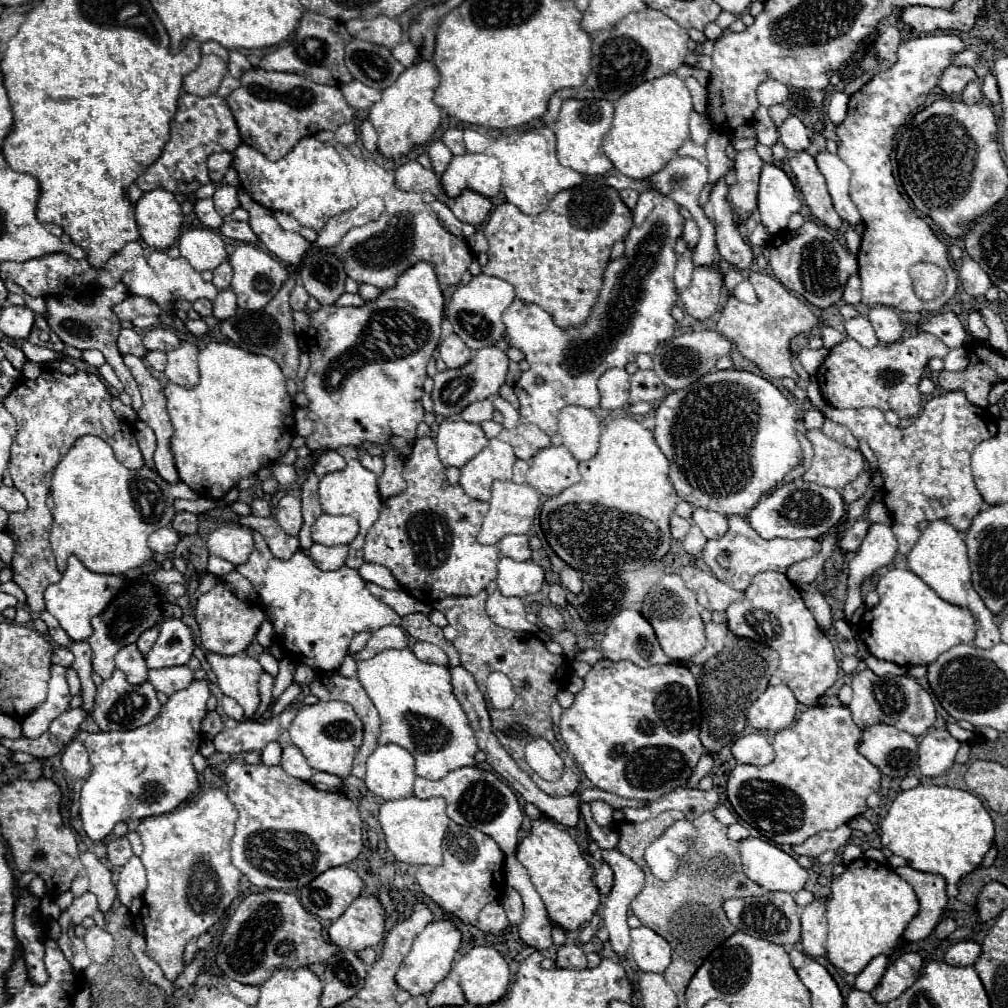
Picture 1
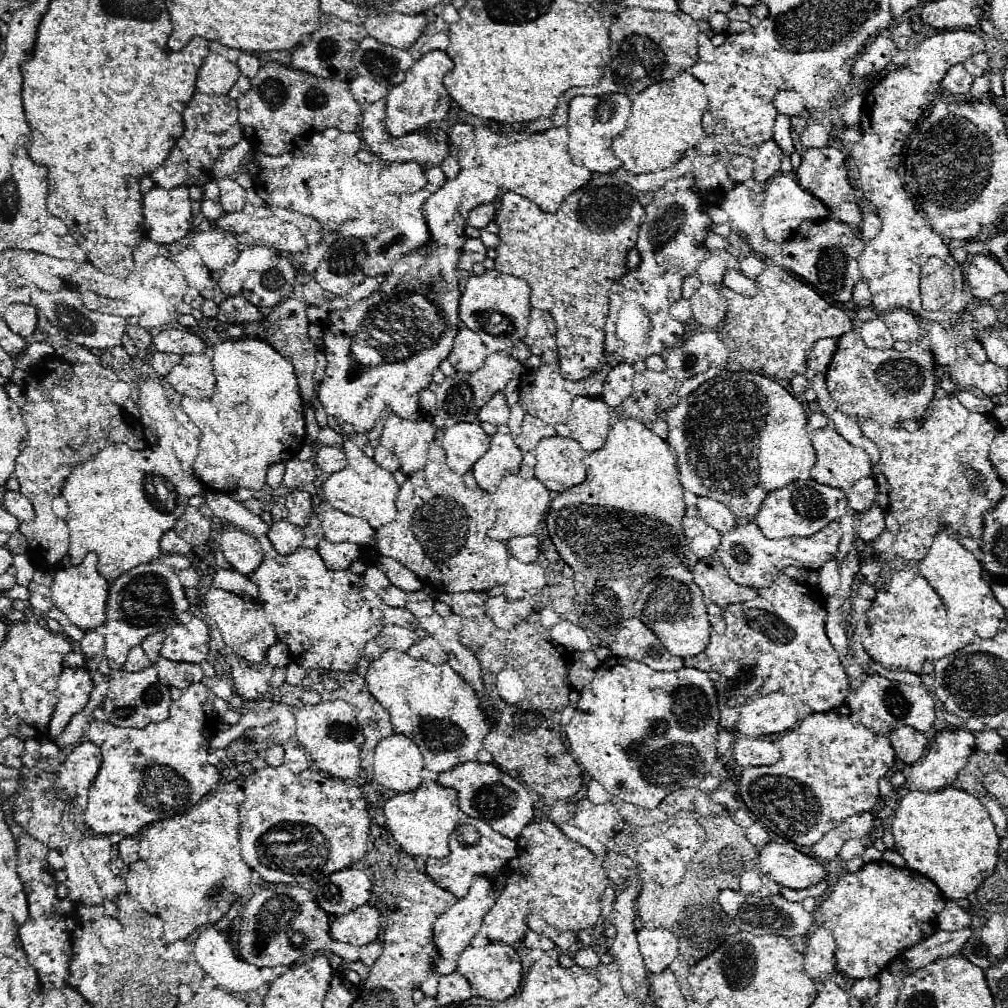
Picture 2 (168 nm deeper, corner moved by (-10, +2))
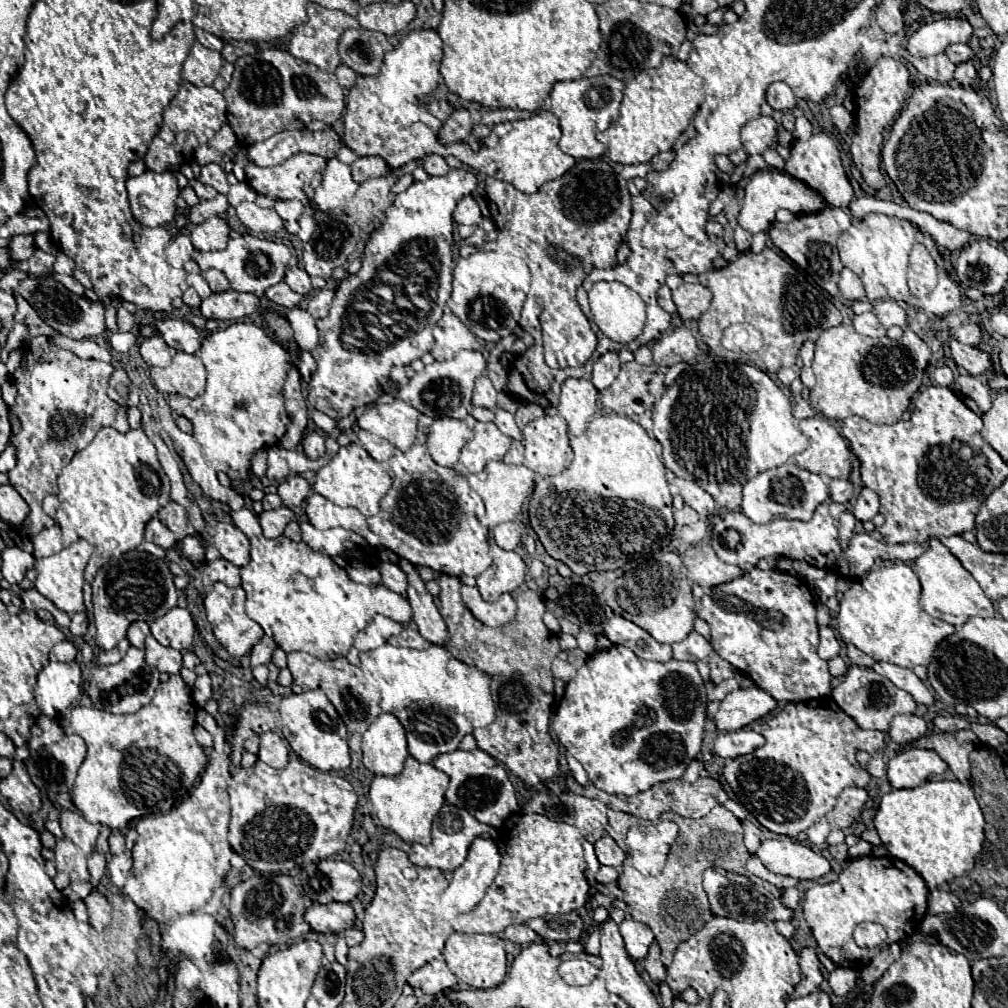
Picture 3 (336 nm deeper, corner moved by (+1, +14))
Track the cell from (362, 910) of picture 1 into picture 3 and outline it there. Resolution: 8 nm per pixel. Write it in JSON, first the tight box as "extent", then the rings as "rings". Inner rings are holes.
{"extent":[304,903,356,933],"rings":[[[312,903],[304,911],[304,921],[316,931],[316,933],[342,933],[350,927],[354,927],[356,915],[348,903]]]}

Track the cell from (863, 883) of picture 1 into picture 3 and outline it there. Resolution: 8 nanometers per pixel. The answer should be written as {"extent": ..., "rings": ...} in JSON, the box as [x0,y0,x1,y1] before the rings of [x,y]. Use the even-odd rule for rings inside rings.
{"extent":[802,855,928,971],"rings":[[[866,855],[866,857],[852,859],[848,863],[848,867],[838,875],[836,881],[832,881],[832,883],[818,883],[816,881],[806,891],[806,895],[804,895],[804,907],[802,909],[804,909],[806,923],[812,929],[812,935],[814,935],[814,941],[816,941],[818,949],[824,955],[828,955],[838,967],[860,971],[860,969],[864,969],[870,963],[872,955],[870,955],[868,949],[860,949],[854,943],[854,939],[852,939],[854,927],[858,923],[864,923],[864,921],[874,921],[874,923],[884,925],[884,929],[886,929],[886,933],[888,933],[888,937],[892,941],[906,939],[906,937],[910,937],[916,931],[918,923],[926,915],[926,899],[928,899],[926,883],[906,863],[902,863],[898,859],[892,859],[892,857],[872,857],[872,855]]]}

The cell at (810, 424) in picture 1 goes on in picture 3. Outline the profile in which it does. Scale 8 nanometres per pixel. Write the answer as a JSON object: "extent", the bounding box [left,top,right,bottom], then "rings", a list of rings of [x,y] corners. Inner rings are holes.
{"extent":[794,399,814,419],"rings":[[[798,399],[796,401],[796,405],[794,405],[794,417],[796,419],[806,419],[806,417],[812,417],[814,415],[814,411],[812,411],[812,407],[810,407],[810,403],[808,401],[804,401],[804,399]]]}

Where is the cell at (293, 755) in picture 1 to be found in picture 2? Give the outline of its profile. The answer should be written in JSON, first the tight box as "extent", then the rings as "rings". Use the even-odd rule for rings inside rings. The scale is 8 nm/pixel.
{"extent":[285,747,309,773],"rings":[[[285,747],[285,765],[289,765],[289,769],[293,773],[301,773],[303,769],[309,767],[309,759],[305,755],[305,751],[301,747]]]}

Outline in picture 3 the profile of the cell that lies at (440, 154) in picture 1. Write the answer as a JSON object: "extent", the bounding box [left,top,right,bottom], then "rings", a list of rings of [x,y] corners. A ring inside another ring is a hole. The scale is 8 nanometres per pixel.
{"extent":[422,155,450,177],"rings":[[[426,155],[422,167],[424,167],[424,171],[426,171],[428,175],[434,175],[434,177],[446,175],[446,173],[450,171],[450,167],[448,167],[446,161],[444,161],[444,157],[440,157],[440,155]]]}

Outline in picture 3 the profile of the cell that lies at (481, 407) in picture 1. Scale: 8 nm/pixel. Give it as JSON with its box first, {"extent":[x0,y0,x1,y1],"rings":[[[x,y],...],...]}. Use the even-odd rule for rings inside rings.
{"extent":[472,375,496,411],"rings":[[[488,375],[478,377],[472,403],[480,405],[480,407],[486,407],[486,409],[492,409],[492,411],[496,409],[496,389],[494,389],[492,381],[488,379]]]}

